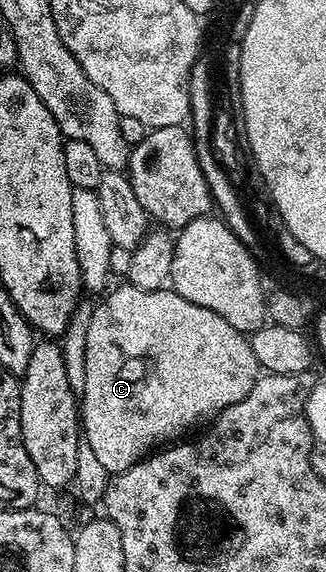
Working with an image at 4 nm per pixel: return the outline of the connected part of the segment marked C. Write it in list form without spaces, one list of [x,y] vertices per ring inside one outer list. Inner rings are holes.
[[[124,286],[118,291],[110,290],[104,296],[106,299],[93,308],[85,350],[87,385],[79,396],[83,441],[91,445],[95,457],[110,475],[131,469],[131,465],[154,449],[180,440],[184,436],[181,434],[196,423],[212,420],[223,409],[243,401],[259,374],[252,342],[227,325],[219,313],[187,301],[172,289],[144,291]]]

